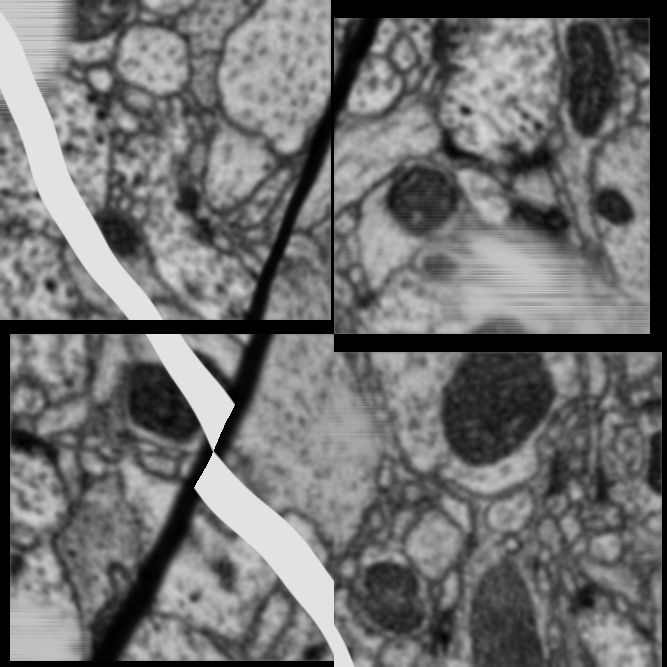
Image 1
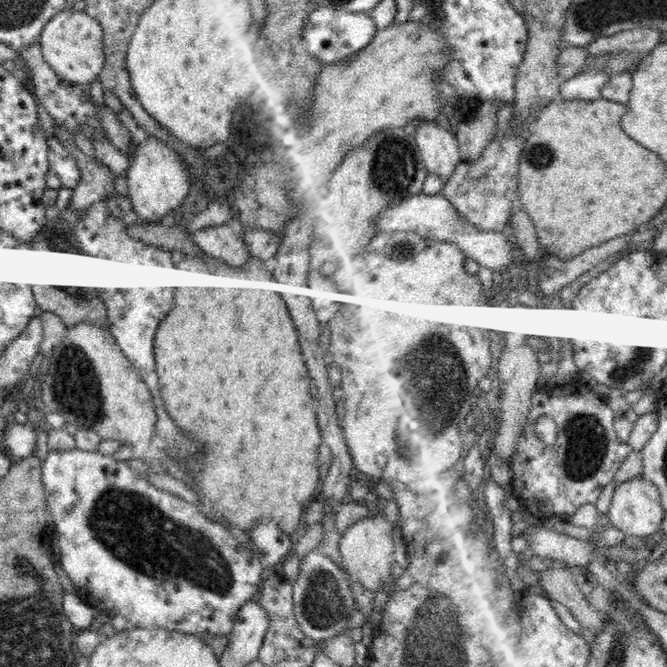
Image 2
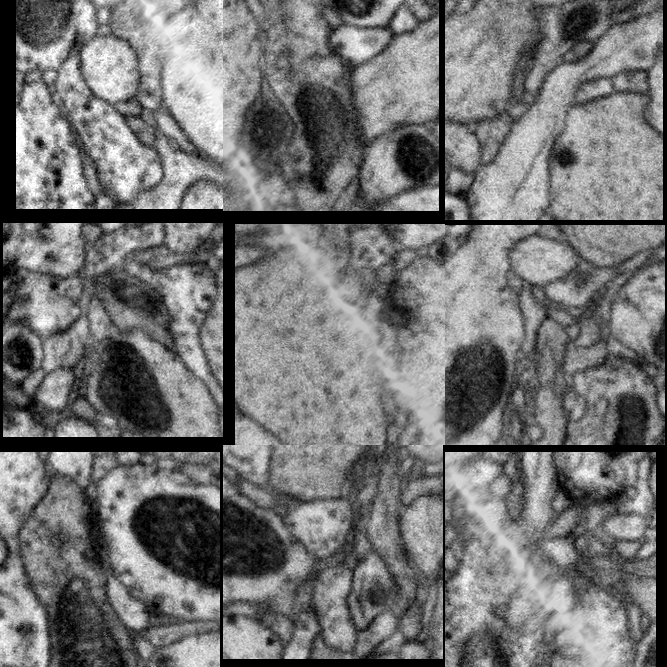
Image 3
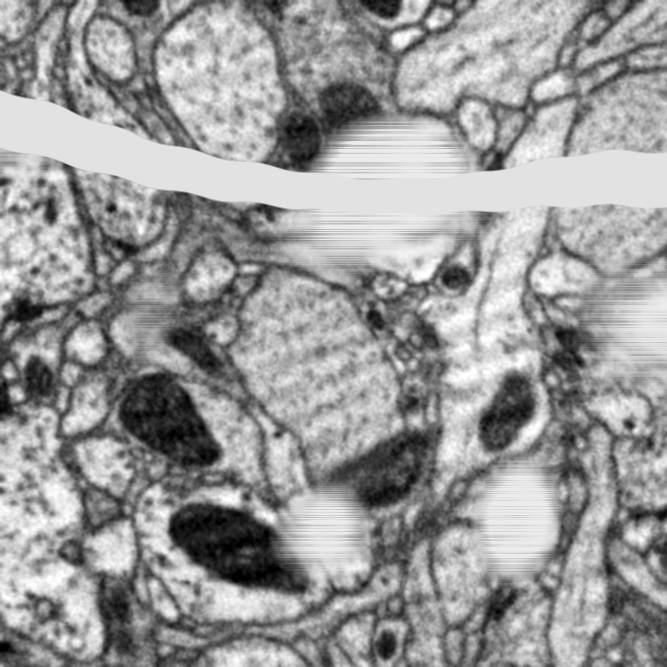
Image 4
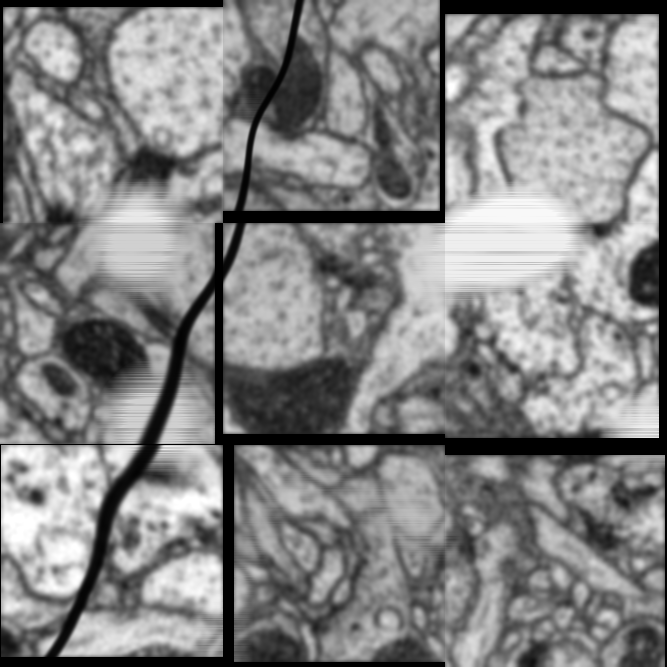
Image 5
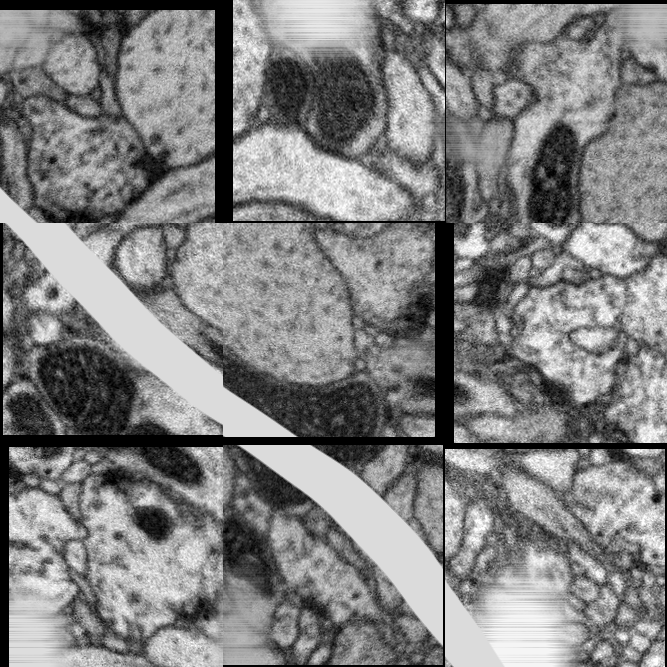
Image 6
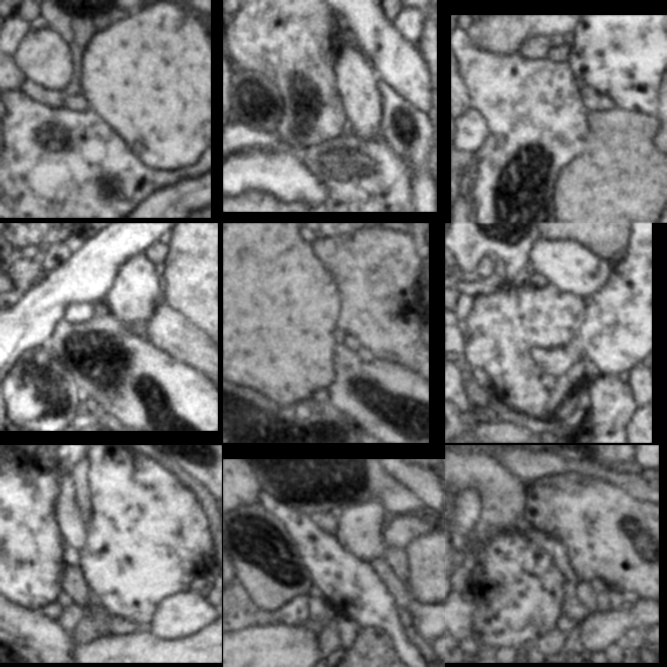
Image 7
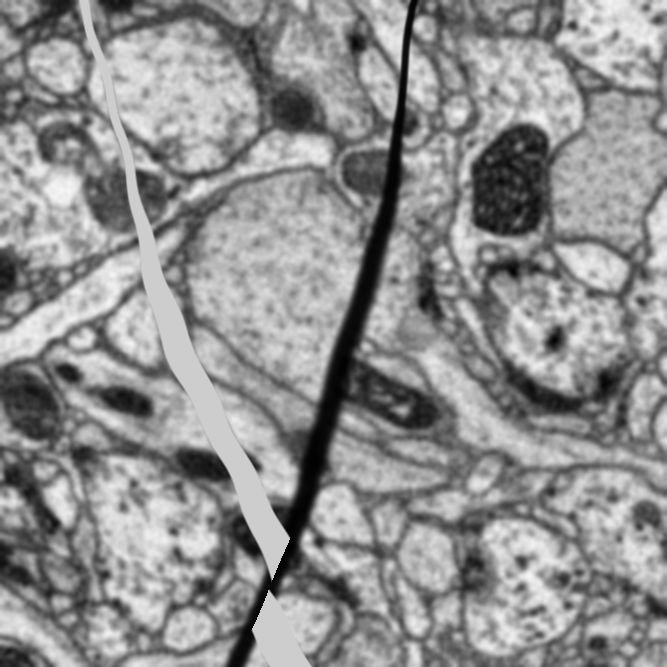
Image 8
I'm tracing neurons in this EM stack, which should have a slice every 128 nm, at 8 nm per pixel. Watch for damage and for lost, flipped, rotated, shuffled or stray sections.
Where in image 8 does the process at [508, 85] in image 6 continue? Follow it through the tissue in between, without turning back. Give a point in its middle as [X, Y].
[458, 111]

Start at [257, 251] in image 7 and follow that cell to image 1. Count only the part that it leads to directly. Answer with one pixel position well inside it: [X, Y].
[312, 412]

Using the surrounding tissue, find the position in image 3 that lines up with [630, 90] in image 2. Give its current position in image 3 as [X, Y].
[651, 76]

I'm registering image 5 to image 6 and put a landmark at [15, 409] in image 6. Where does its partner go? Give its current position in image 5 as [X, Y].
[37, 367]

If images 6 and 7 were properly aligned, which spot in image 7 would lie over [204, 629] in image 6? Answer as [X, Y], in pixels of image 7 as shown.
[208, 593]

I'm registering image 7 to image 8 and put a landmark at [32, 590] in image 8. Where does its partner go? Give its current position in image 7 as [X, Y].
[22, 582]

